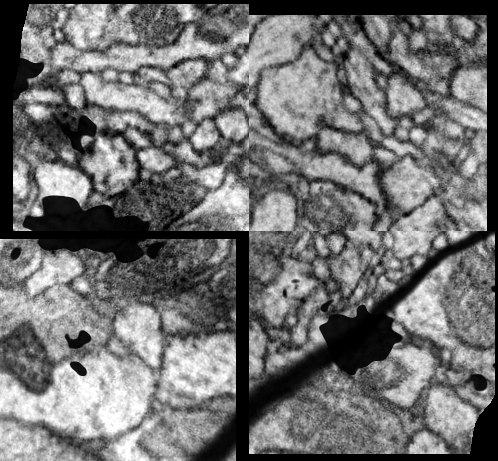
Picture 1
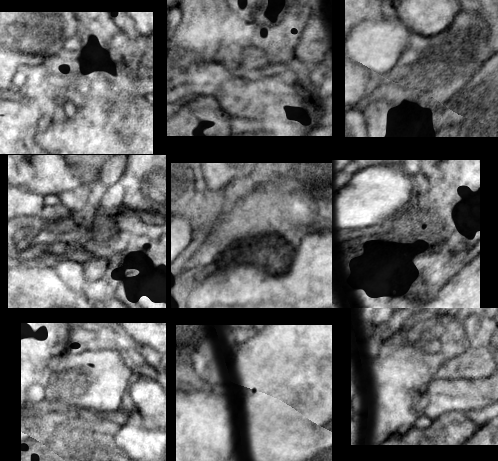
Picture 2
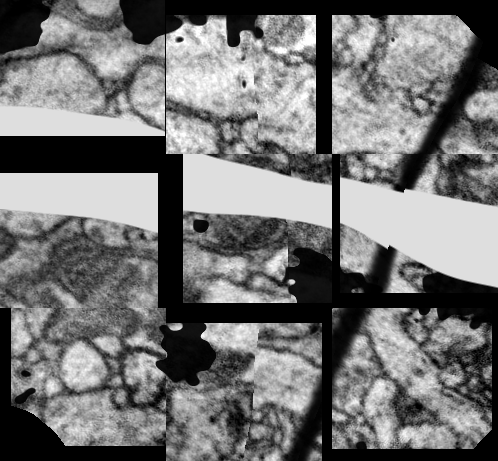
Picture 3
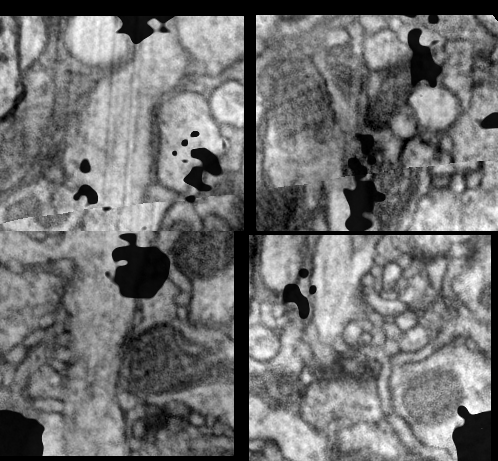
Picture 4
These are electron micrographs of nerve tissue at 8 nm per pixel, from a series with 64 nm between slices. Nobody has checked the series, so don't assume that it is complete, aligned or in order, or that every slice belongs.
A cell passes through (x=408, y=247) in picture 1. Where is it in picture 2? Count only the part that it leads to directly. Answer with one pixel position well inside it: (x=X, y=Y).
(x=27, y=24)

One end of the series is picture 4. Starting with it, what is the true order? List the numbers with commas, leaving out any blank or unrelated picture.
4, 3, 2, 1

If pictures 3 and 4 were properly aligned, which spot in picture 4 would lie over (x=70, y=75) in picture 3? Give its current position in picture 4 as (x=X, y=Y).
(x=192, y=35)

